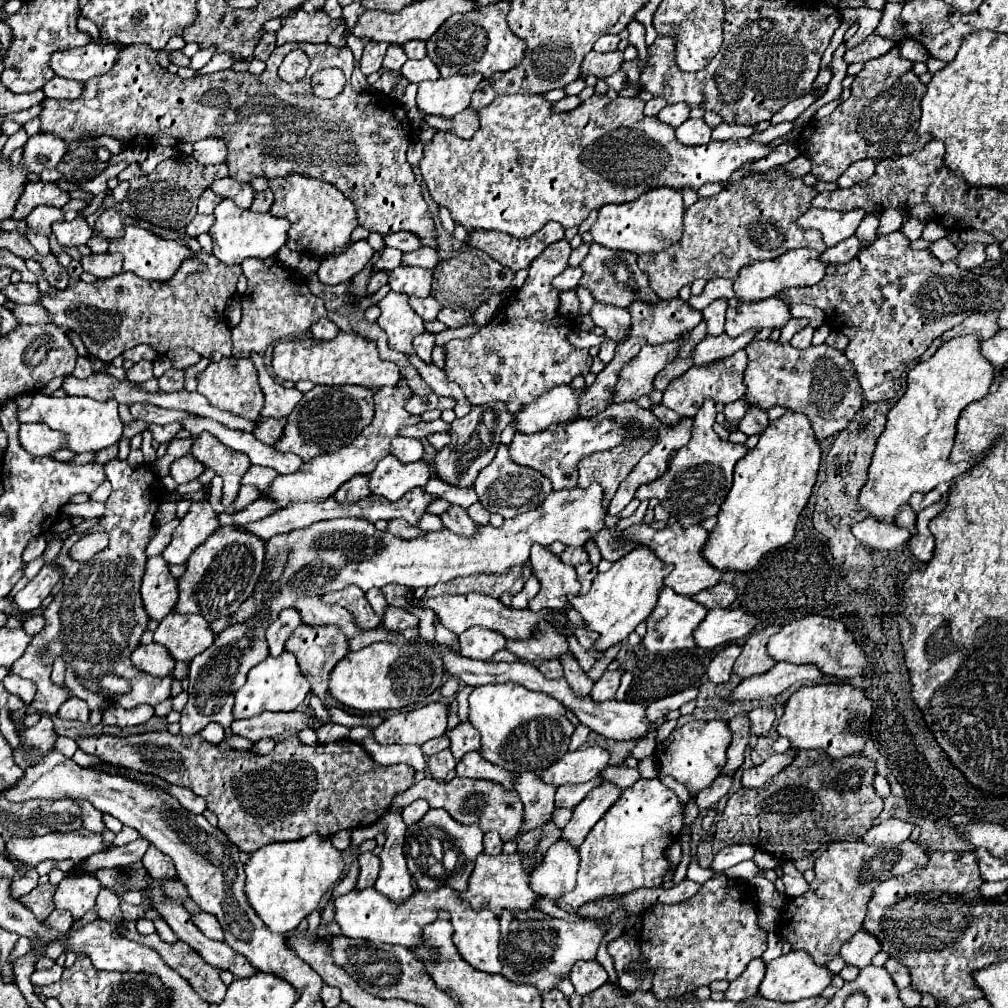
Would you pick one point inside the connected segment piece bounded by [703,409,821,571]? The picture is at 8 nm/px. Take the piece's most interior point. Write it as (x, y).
(773, 482)

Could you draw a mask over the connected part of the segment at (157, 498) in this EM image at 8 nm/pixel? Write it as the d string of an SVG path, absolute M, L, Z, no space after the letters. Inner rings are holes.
M117 457L107 461L105 475L113 485L113 493L105 503L107 511L101 517L101 523L83 535L92 531L107 531L109 547L85 563L69 559L71 547L61 549L55 563L65 567L63 587L43 611L45 627L33 637L27 653L11 667L11 673L37 685L31 707L43 715L55 715L71 693L65 685L61 687L51 681L51 669L57 657L71 665L73 675L85 689L95 693L101 691L99 681L105 675L119 675L127 679L131 687L129 693L113 697L113 703L123 709L133 709L141 703L155 707L169 697L171 677L151 677L131 663L131 653L141 645L141 635L147 631L149 623L149 615L141 603L139 587L147 561L145 547L157 531L155 513L163 497L161 483L151 467L131 469L127 461L119 461ZM127 557L133 557L133 565L127 565Z

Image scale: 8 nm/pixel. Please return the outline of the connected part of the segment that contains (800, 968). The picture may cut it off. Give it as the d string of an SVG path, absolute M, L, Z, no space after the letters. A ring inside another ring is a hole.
M791 951L767 963L767 973L763 983L759 985L759 993L771 1001L791 1003L791 1001L801 1001L807 997L821 995L821 991L831 983L831 979L833 975L827 969L827 965L817 965L815 961L811 961L811 955L807 955L807 951Z

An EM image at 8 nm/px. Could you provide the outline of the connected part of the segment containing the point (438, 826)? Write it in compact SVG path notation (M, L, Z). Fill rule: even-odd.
M429 809L427 815L407 829L403 853L407 867L417 881L417 891L431 893L441 887L465 891L467 879L475 867L477 855L483 851L483 831L477 825L461 825L443 809Z

